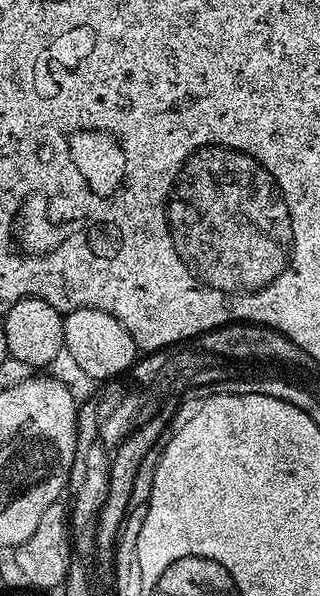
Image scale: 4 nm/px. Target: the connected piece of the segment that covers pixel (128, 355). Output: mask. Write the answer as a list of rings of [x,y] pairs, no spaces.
[[[79,308],[70,310],[64,315],[63,340],[64,353],[89,378],[100,380],[116,379],[129,370],[138,361],[139,351],[131,334],[115,316],[95,308]]]

